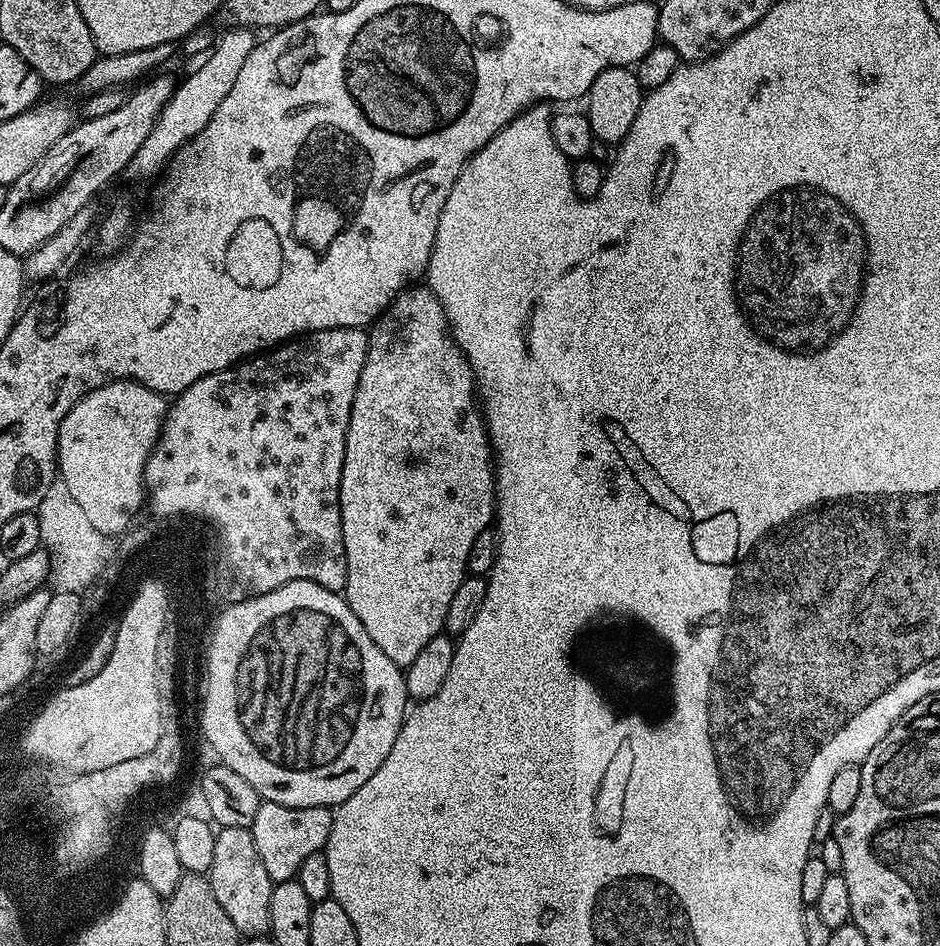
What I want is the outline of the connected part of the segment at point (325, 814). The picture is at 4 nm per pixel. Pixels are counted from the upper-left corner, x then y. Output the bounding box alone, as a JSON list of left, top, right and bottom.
[252,800,332,884]

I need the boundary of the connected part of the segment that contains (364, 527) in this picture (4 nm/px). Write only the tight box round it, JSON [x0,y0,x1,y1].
[340,286,496,670]

